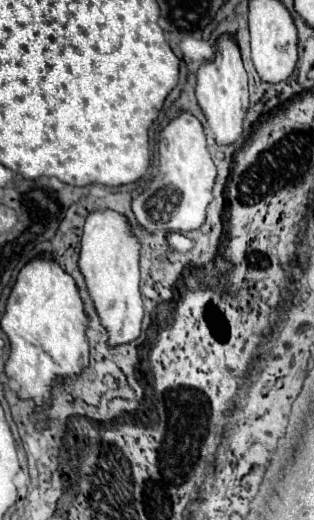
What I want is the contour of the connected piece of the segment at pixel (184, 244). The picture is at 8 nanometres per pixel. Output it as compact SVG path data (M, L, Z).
M176 232L168 234L168 244L170 244L170 248L172 248L172 250L176 250L176 252L186 252L186 250L190 250L190 248L194 246L194 244L192 244L192 240L188 240L186 236L176 234Z

